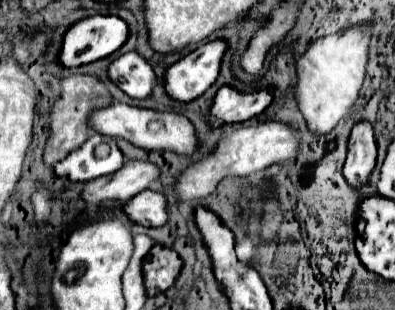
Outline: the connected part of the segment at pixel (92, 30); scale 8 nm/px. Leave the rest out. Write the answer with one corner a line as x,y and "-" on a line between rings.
120,16
84,18
64,34
60,62
74,68
106,58
126,44
128,34
128,24

